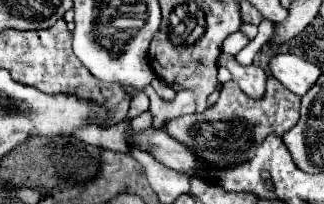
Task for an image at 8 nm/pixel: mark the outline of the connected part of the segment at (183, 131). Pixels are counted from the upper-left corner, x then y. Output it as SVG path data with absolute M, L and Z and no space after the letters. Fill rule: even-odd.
M267 77L267 91L261 99L251 99L237 87L235 81L227 81L215 105L209 105L203 113L191 113L171 119L163 129L173 139L187 145L199 159L203 159L209 171L213 171L213 167L225 169L253 159L267 135L283 137L291 127L295 127L299 121L299 105L301 97L285 89L275 77Z

